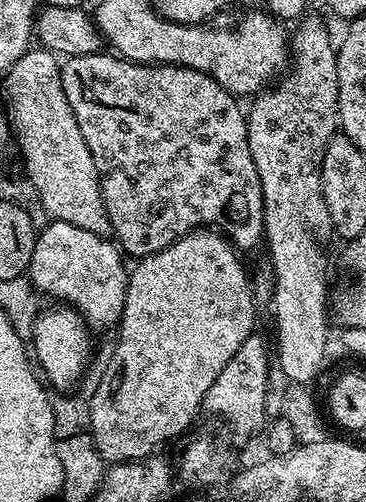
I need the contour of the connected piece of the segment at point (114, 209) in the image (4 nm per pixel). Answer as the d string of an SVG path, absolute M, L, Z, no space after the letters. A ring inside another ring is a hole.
M100 50L84 56L66 57L61 64L61 86L65 90L65 98L69 98L69 106L73 106L73 118L77 118L77 126L81 126L81 138L85 138L85 146L89 146L89 154L93 154L93 162L97 166L99 175L101 198L111 223L114 243L128 257L131 255L139 256L135 258L151 258L156 254L162 254L168 246L180 240L182 236L202 229L204 226L214 226L221 230L222 235L226 236L243 254L253 251L258 244L260 247L264 243L261 178L257 178L257 166L253 162L253 154L249 154L247 118L244 109L239 109L240 101L225 91L212 76L176 64L134 64L132 60L124 60L122 56Z

